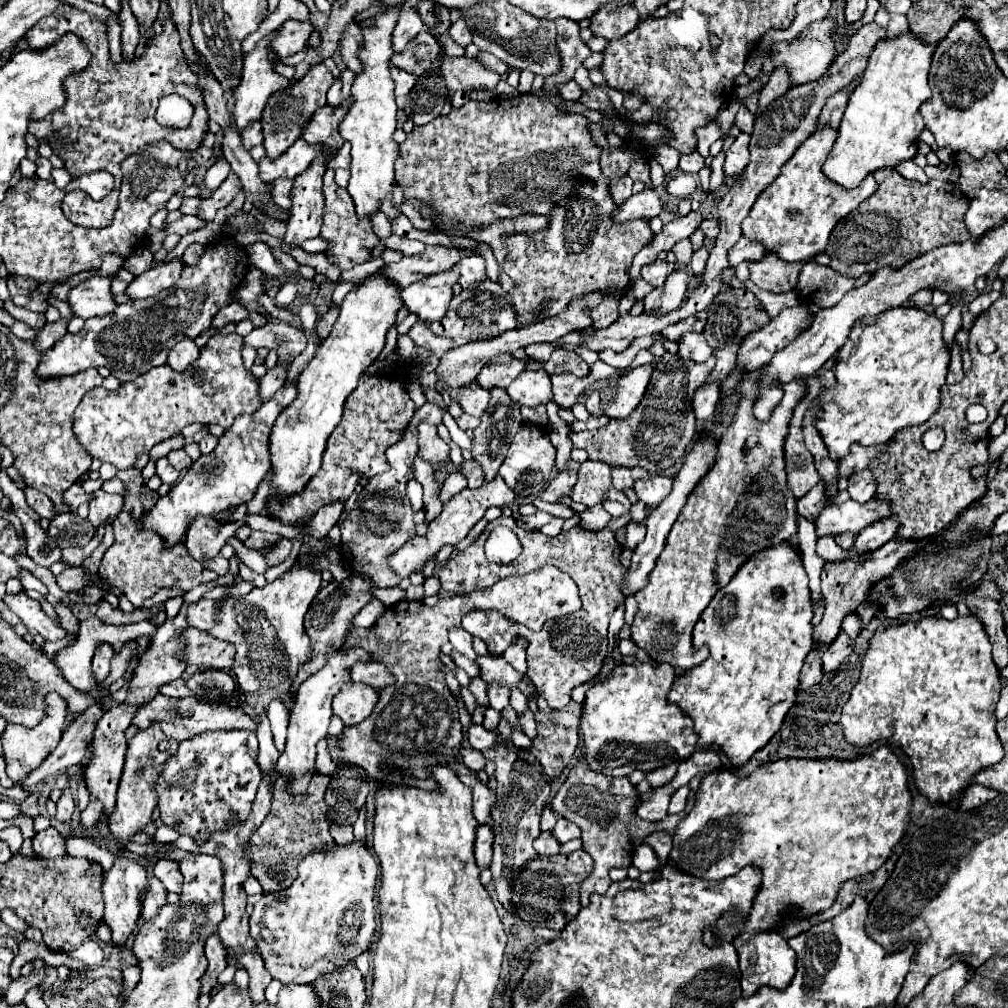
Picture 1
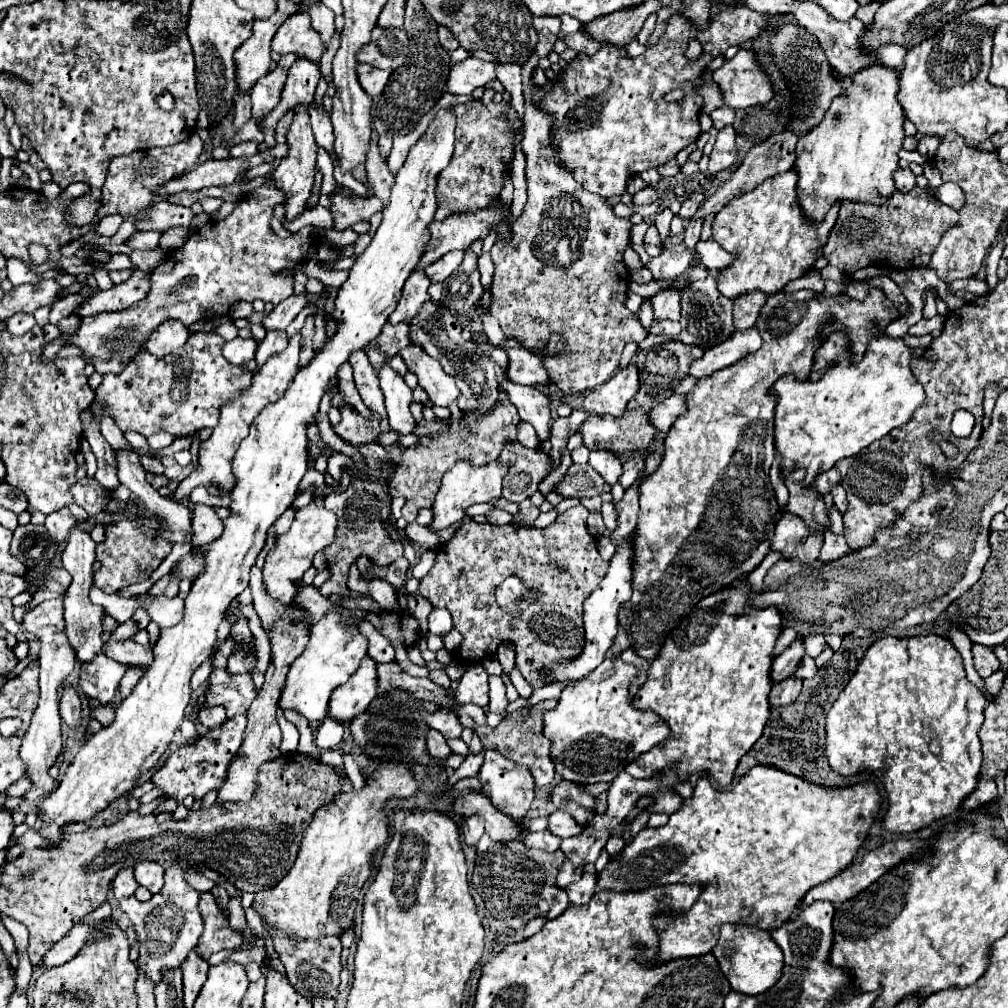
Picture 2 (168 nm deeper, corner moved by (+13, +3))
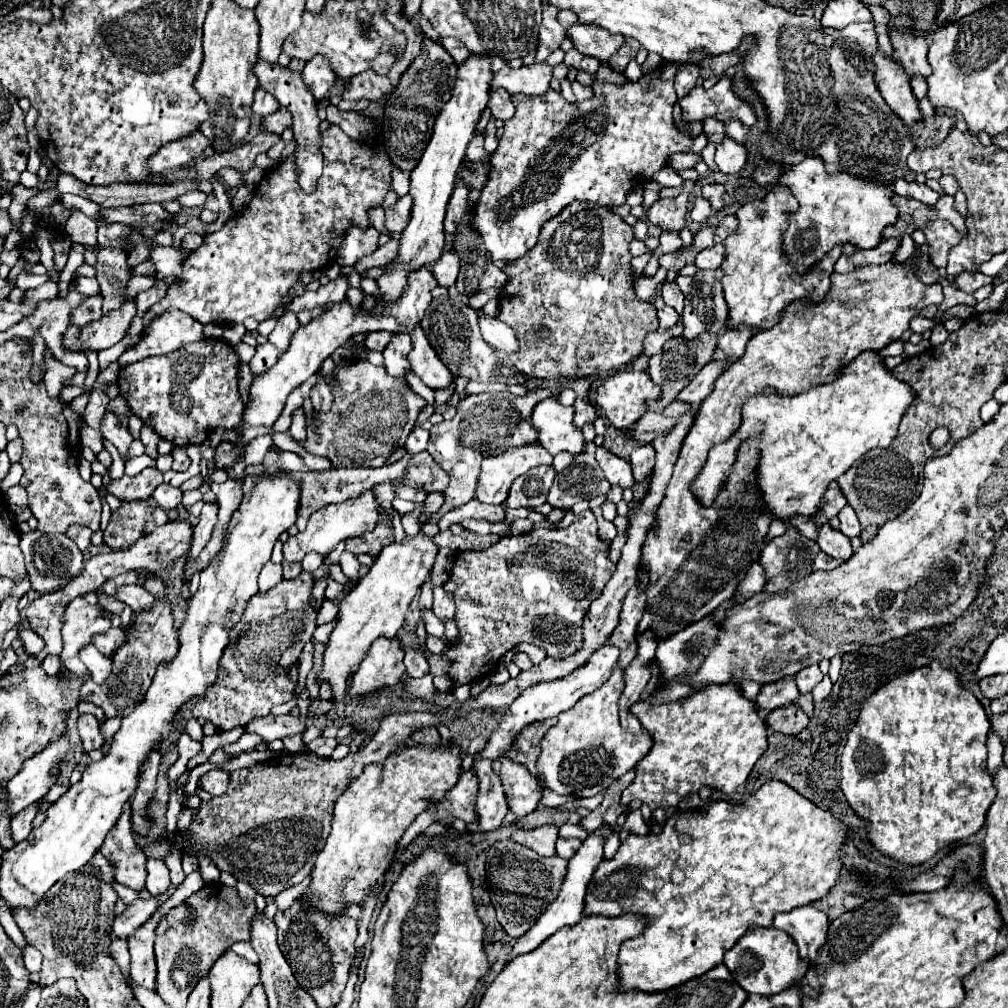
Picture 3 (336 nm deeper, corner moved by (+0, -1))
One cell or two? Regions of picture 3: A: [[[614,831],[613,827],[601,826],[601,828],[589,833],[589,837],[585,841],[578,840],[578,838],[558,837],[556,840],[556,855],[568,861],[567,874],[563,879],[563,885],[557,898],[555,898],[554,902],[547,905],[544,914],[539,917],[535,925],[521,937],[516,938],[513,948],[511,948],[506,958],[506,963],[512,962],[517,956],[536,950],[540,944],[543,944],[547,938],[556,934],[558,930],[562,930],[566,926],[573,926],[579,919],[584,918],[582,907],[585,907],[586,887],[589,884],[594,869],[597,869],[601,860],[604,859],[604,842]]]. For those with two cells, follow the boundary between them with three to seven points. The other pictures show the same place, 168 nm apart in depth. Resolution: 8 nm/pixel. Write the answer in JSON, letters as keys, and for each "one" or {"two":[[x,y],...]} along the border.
{"A":{"two":[[582,841],[576,851],[567,860]]}}

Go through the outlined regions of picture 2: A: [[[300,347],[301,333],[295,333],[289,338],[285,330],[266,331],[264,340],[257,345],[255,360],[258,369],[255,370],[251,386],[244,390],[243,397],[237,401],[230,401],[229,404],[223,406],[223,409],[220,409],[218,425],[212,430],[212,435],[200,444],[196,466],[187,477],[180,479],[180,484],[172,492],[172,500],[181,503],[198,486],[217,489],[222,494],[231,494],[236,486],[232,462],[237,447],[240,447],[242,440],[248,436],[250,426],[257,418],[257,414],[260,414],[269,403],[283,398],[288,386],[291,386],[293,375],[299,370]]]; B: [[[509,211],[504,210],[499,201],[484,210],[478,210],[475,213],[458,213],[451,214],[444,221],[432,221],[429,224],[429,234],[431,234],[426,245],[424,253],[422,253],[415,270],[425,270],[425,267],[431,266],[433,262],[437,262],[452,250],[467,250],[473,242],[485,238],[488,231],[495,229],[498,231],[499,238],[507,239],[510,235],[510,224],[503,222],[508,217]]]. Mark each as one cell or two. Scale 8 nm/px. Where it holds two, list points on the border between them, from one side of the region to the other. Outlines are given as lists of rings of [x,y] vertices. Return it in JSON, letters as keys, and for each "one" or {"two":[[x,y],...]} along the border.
{"A":{"two":[[289,338],[285,348],[272,355],[258,369]]},"B":"one"}

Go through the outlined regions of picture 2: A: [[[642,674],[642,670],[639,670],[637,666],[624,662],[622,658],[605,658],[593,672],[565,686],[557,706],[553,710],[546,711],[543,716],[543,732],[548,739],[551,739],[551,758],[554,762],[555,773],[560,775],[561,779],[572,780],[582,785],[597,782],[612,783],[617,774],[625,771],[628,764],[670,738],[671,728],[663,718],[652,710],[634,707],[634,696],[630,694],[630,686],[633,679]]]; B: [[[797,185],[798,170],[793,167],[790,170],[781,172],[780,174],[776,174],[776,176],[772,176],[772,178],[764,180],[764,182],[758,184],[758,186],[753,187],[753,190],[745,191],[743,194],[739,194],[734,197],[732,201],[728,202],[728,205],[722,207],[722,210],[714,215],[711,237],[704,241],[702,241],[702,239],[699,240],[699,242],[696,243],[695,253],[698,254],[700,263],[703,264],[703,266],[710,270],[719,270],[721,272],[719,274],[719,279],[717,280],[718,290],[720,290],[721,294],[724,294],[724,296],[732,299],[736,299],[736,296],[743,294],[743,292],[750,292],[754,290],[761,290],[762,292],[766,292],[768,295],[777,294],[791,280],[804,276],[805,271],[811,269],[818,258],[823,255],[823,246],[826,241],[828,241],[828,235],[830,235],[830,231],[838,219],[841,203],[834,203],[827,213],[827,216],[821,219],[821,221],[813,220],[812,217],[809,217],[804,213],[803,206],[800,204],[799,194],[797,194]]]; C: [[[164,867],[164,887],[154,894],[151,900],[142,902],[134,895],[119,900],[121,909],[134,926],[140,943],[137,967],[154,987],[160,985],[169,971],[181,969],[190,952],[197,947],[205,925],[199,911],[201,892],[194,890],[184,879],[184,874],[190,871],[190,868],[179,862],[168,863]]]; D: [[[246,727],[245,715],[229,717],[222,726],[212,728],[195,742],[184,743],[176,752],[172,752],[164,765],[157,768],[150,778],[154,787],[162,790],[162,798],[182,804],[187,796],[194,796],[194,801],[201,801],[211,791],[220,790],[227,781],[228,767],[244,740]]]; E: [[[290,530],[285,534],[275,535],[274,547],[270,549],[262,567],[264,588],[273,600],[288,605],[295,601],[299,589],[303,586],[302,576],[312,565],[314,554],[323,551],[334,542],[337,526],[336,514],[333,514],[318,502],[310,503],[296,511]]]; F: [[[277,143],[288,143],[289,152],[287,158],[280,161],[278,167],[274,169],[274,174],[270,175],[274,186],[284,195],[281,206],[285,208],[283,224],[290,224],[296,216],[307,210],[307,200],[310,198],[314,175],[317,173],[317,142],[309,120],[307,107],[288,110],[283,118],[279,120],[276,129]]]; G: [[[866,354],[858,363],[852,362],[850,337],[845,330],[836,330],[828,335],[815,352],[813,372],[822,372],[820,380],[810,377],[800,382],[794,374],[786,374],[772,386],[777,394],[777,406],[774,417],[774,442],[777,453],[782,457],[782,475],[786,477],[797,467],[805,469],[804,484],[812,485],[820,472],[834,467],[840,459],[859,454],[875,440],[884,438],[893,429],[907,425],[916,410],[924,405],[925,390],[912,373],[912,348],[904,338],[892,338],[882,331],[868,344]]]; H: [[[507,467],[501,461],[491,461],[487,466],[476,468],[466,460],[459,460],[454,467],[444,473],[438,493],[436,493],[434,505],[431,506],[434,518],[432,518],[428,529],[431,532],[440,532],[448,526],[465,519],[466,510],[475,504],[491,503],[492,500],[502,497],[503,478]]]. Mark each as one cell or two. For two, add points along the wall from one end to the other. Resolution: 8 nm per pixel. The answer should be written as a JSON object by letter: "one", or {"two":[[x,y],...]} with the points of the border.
{"A":"one","B":{"two":[[711,237],[736,255],[731,264],[720,271]]},"C":"one","D":"one","E":"one","F":{"two":[[294,109],[294,117],[287,129],[287,142]]},"G":"one","H":"one"}

